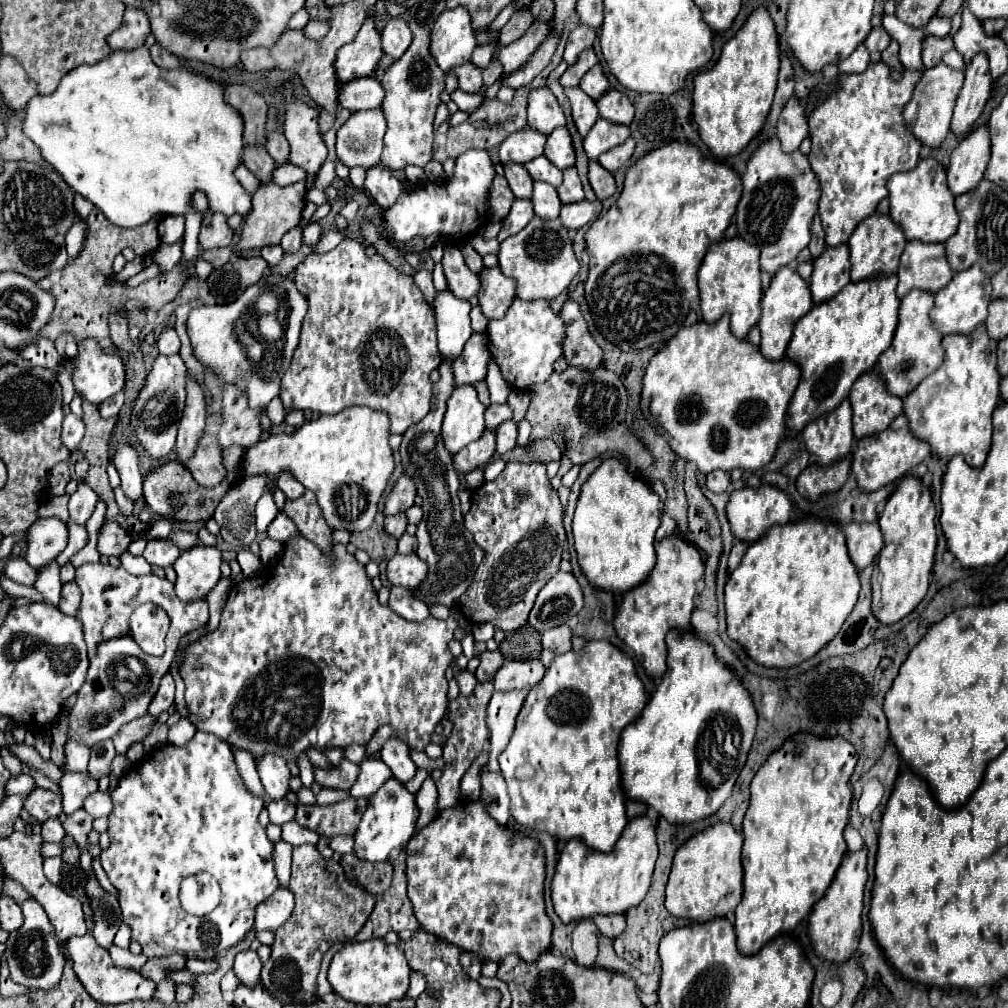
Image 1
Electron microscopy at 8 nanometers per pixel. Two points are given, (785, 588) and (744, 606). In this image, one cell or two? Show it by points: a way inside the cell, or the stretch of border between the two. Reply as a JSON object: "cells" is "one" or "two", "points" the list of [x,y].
{"cells":"one","points":[[779,579]]}

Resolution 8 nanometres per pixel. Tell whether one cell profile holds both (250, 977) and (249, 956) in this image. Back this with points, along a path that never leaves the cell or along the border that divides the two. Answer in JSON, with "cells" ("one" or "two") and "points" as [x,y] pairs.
{"cells":"one","points":[[249,966]]}

